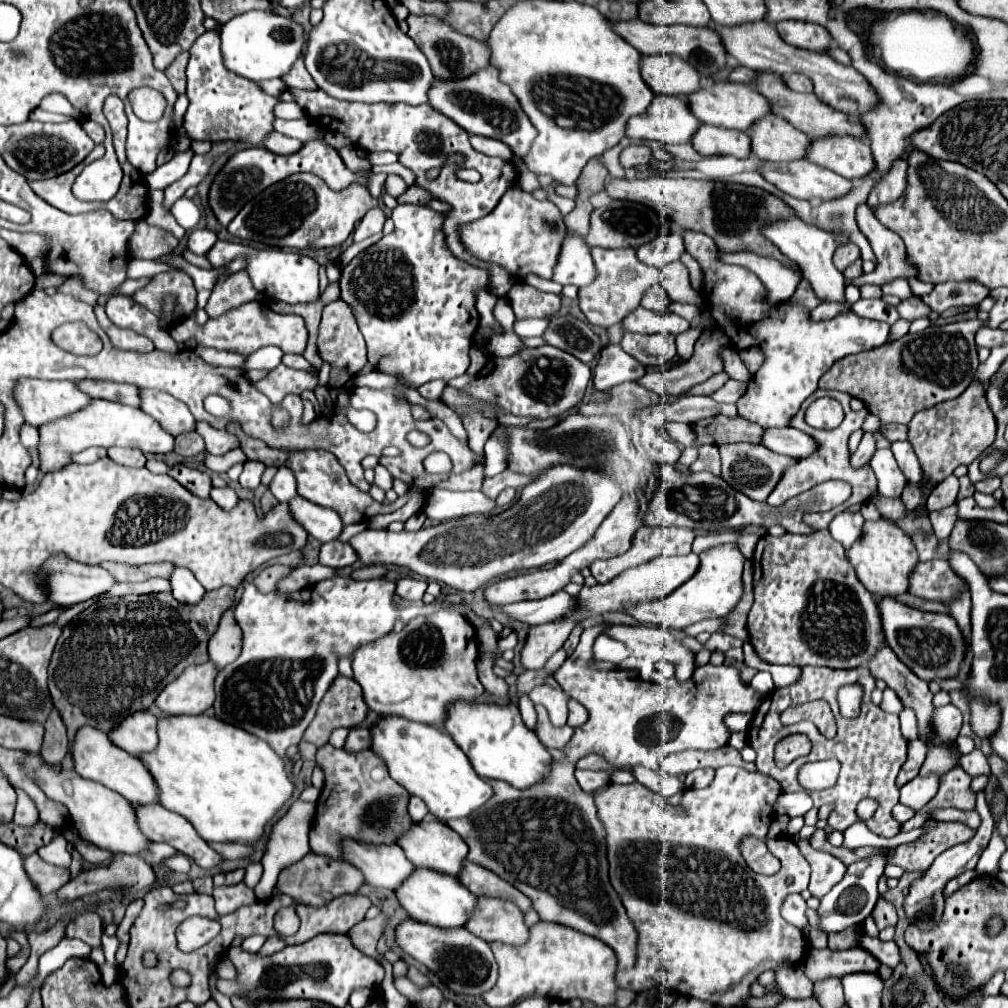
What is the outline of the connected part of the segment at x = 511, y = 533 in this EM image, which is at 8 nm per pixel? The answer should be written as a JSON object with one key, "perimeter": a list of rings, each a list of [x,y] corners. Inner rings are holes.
{"perimeter":[[[553,466],[535,482],[527,484],[519,496],[519,500],[505,512],[493,516],[463,516],[455,520],[447,520],[439,526],[421,528],[417,532],[391,532],[391,530],[363,530],[353,536],[349,544],[359,554],[363,564],[397,564],[405,566],[419,576],[435,580],[439,584],[447,584],[459,592],[473,592],[477,588],[487,586],[493,580],[507,576],[509,572],[541,568],[545,564],[557,564],[583,546],[597,530],[597,526],[605,520],[605,516],[613,510],[613,506],[621,500],[623,490],[609,476],[593,472],[593,470],[577,470],[573,466]]]}

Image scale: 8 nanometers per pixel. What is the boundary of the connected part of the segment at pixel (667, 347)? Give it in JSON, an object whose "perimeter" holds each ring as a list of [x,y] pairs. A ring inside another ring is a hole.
{"perimeter":[[[625,334],[619,346],[631,354],[635,360],[639,360],[643,366],[667,366],[669,362],[675,360],[677,350],[675,350],[675,338],[667,340],[663,334]]]}

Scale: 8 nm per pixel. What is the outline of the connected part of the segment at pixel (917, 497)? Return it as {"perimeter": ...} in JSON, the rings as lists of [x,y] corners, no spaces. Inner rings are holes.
{"perimeter":[[[973,380],[973,384],[957,398],[941,402],[929,410],[921,410],[913,416],[909,422],[909,444],[915,450],[915,456],[919,460],[919,466],[923,470],[923,480],[917,484],[907,484],[903,488],[901,500],[907,508],[907,512],[915,512],[919,508],[925,508],[925,488],[937,486],[943,482],[953,470],[961,464],[971,464],[975,458],[981,456],[985,448],[989,448],[995,440],[997,422],[995,416],[985,400],[985,386],[979,380]]]}

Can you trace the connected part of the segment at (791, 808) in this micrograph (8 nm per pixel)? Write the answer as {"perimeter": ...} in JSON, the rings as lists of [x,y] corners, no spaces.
{"perimeter":[[[795,792],[795,794],[781,794],[777,802],[773,804],[775,814],[787,814],[787,816],[803,816],[813,806],[809,794]]]}

